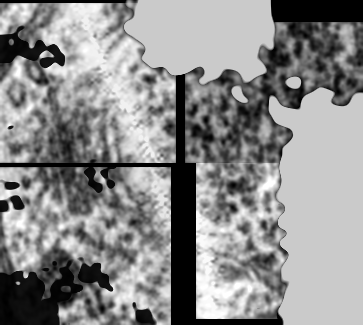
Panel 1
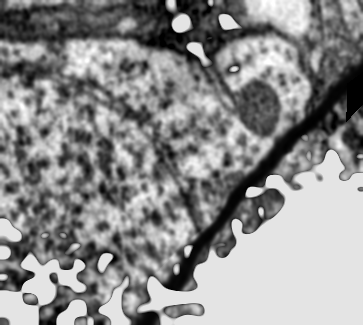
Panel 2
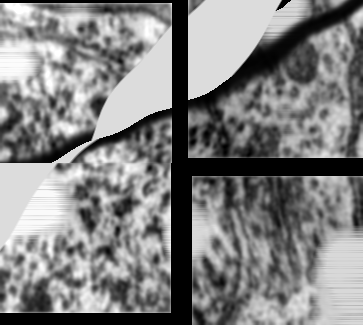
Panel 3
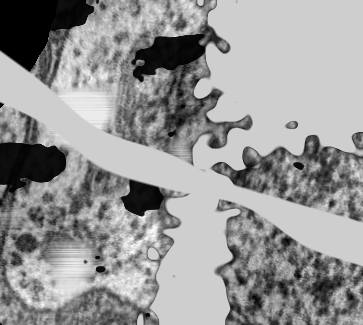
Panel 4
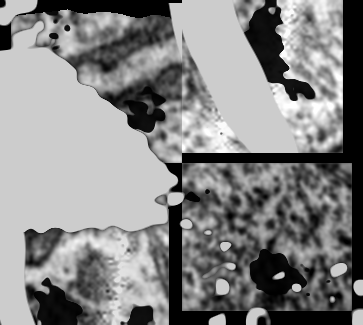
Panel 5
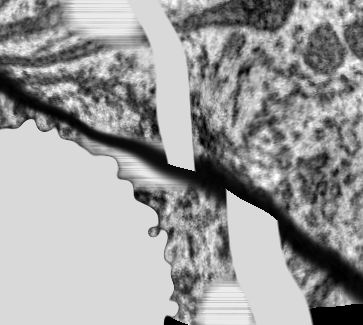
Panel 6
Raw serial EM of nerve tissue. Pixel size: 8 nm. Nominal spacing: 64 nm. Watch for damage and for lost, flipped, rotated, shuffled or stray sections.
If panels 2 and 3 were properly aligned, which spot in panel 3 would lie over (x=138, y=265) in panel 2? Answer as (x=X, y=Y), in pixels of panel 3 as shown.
(x=147, y=206)

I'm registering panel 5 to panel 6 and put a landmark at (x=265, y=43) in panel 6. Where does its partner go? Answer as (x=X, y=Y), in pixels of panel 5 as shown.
(x=34, y=279)

